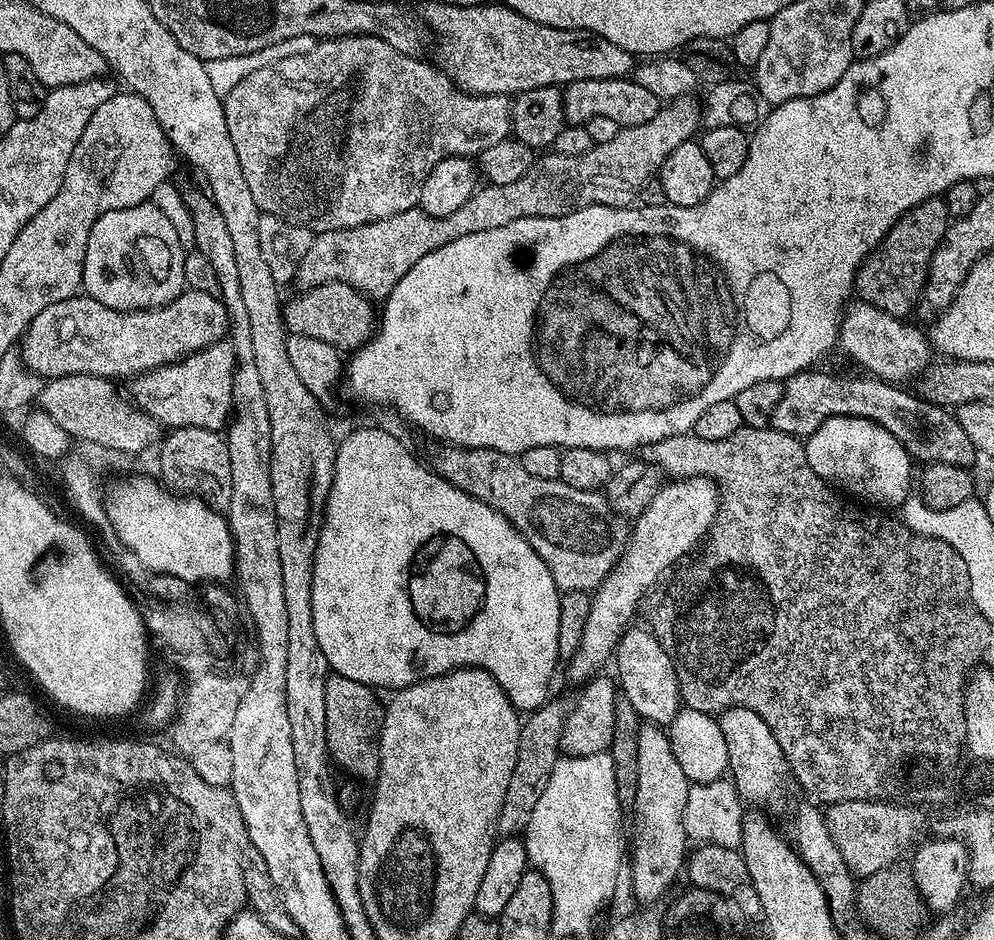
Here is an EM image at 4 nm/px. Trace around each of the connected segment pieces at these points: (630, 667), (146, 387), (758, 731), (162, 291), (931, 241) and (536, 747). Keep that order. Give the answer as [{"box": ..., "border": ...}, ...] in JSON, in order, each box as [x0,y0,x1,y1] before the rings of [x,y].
[{"box":[614,627,682,726],"border":[[[629,627],[620,635],[620,641],[616,643],[614,653],[614,665],[616,664],[615,679],[618,681],[619,691],[623,699],[634,706],[641,721],[657,726],[671,724],[682,707],[680,687],[678,686],[678,674],[674,670],[674,662],[670,654],[660,644],[657,634],[647,627]]]},{"box":[131,338,236,432],"border":[[[225,338],[182,360],[175,360],[173,364],[164,364],[153,372],[139,373],[131,381],[131,399],[135,407],[157,425],[168,424],[169,429],[205,428],[220,432],[234,412],[232,383],[235,373],[236,355],[231,339]]]},{"box":[718,708,794,814],"border":[[[728,708],[719,713],[718,719],[726,738],[728,772],[741,801],[768,814],[773,814],[776,810],[786,811],[792,802],[794,777],[782,746],[778,746],[778,738],[774,738],[770,726],[766,726],[764,719],[749,708]]]},{"box":[83,202,186,312],"border":[[[145,202],[122,210],[110,210],[102,214],[90,230],[90,242],[86,246],[84,263],[83,291],[102,302],[102,306],[110,306],[123,312],[132,312],[136,308],[161,308],[163,304],[168,304],[175,296],[185,291],[185,255],[186,250],[180,244],[170,218],[166,218],[166,214],[158,210],[155,202]]]},{"box":[854,198,950,318],"border":[[[933,198],[914,206],[904,214],[899,222],[889,230],[882,238],[882,242],[871,254],[869,254],[864,263],[856,271],[856,283],[854,292],[861,300],[865,300],[870,306],[878,306],[891,316],[908,318],[911,312],[919,305],[924,295],[924,283],[928,277],[928,267],[932,261],[932,255],[940,249],[940,243],[944,241],[944,235],[948,233],[950,217],[943,199]]]},{"box":[496,699,573,837],"border":[[[549,699],[521,723],[518,738],[518,758],[514,762],[514,774],[510,774],[510,786],[506,786],[506,798],[502,798],[502,810],[496,823],[496,831],[501,837],[519,837],[534,815],[534,806],[550,782],[554,766],[561,760],[560,731],[570,714],[573,701]]]}]

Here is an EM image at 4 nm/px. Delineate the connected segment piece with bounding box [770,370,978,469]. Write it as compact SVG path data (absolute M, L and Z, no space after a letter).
M805 370L783 381L782 399L778 401L778 406L774 406L771 427L791 436L807 438L814 434L814 430L818 430L818 426L822 426L822 422L826 422L826 418L866 418L890 430L890 434L894 434L894 438L902 442L913 461L921 465L935 462L971 469L972 463L978 460L974 442L970 442L970 434L962 430L962 426L949 409L930 404L919 395L911 396L910 393L904 392L908 390L903 387L864 374L852 378L816 371L820 370Z

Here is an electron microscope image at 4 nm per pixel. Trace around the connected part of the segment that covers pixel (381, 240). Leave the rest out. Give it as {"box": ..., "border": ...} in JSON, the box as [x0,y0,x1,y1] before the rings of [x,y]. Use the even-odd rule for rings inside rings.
{"box":[295,98,702,302],"border":[[[692,98],[673,100],[661,107],[650,122],[621,128],[612,141],[593,144],[586,154],[541,155],[544,157],[541,160],[539,157],[518,182],[485,183],[477,187],[470,202],[454,210],[454,214],[431,216],[417,206],[402,210],[402,214],[390,214],[390,218],[378,222],[313,235],[311,246],[300,260],[295,283],[307,290],[330,282],[342,282],[354,286],[373,301],[383,302],[394,286],[402,282],[402,274],[410,271],[421,258],[426,258],[426,254],[446,246],[446,242],[454,242],[454,238],[466,238],[466,234],[478,234],[478,230],[510,226],[510,222],[518,222],[518,218],[565,216],[595,204],[629,207],[641,186],[653,179],[662,162],[670,158],[670,150],[697,135],[696,127],[699,129],[702,124],[702,108],[694,101]]]}

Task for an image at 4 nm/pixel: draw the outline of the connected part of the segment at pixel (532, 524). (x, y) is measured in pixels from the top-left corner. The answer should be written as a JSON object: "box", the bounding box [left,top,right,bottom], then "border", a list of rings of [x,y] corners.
{"box":[435,446,630,594],"border":[[[448,446],[445,449],[445,452],[440,452],[436,456],[435,471],[458,490],[466,490],[466,494],[486,502],[486,506],[502,513],[524,535],[526,542],[534,546],[542,562],[546,562],[561,593],[586,592],[591,594],[600,587],[602,581],[610,574],[610,570],[614,570],[614,566],[620,561],[620,555],[624,553],[624,545],[628,543],[630,528],[625,517],[618,515],[612,509],[603,491],[574,490],[574,486],[566,486],[559,479],[534,478],[527,470],[522,470],[517,457],[508,456],[505,452],[498,450],[457,448],[455,446]]]}

